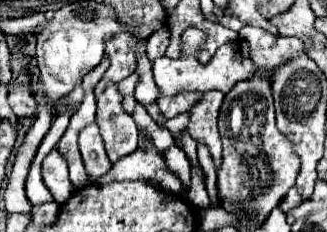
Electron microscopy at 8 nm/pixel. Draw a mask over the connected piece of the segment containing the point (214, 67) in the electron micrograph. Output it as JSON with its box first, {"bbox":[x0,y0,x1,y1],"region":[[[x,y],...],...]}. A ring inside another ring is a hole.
{"bbox":[153,38,255,96],"region":[[[239,38],[233,40],[231,44],[223,44],[223,48],[219,48],[215,52],[215,56],[211,58],[211,62],[207,64],[199,64],[193,58],[179,58],[179,60],[171,60],[167,56],[157,58],[153,62],[153,72],[155,72],[155,82],[161,88],[163,96],[175,96],[179,92],[209,92],[209,90],[219,90],[223,94],[227,94],[235,82],[239,80],[249,80],[251,76],[255,76],[255,66],[253,60],[249,56],[249,44]]]}

